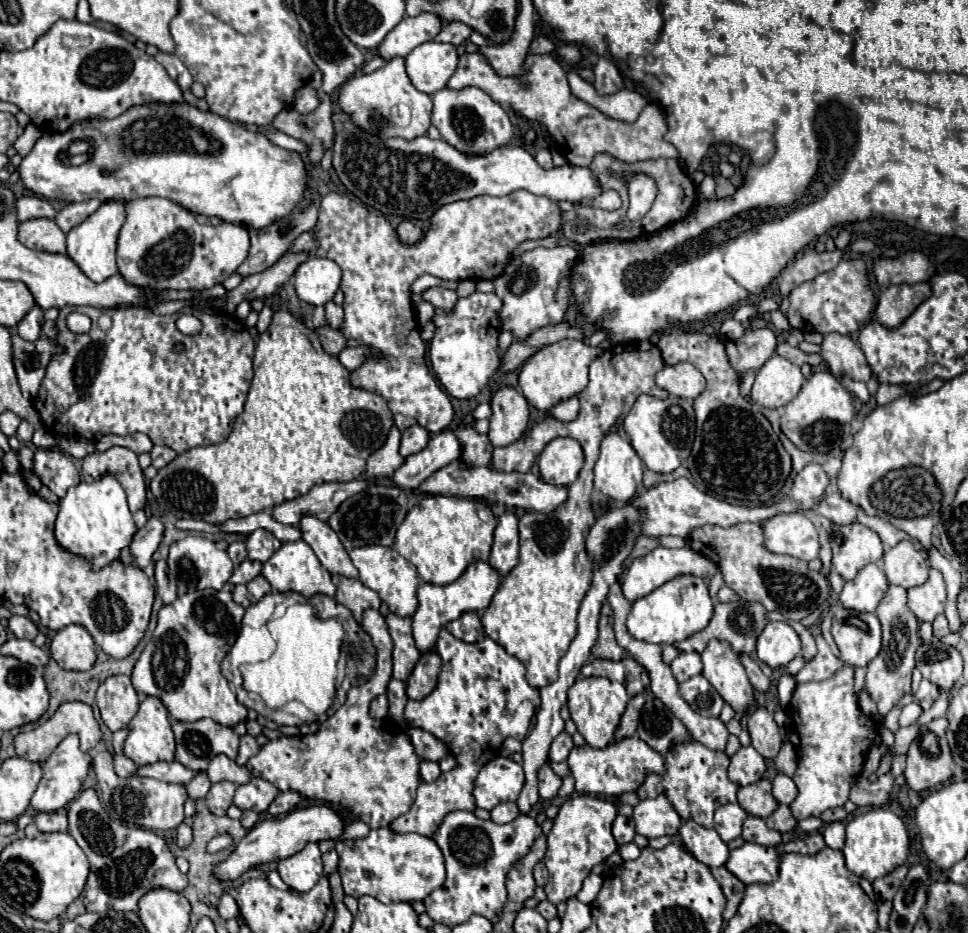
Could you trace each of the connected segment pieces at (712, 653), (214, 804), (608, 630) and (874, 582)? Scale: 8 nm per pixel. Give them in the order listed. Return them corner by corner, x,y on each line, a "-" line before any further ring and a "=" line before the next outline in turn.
710,641
702,653
706,681
720,693
720,697
736,711
742,713
754,701
754,689
748,681
738,653
732,653
722,641
=
220,781
220,783
214,783
206,795
206,805
212,813
216,815
226,815
228,807
232,805
232,797
234,797
234,791
236,791
236,783
230,783
230,781
=
608,603
602,605
600,613
600,623
598,623
598,641
592,647
592,655
596,659
610,659
610,661
620,661
626,657
626,651
616,643
614,631
612,631
612,609
=
866,565
854,581
848,581
840,593
840,603
846,609
860,613
874,613
880,605
884,593
888,589
888,581
880,565

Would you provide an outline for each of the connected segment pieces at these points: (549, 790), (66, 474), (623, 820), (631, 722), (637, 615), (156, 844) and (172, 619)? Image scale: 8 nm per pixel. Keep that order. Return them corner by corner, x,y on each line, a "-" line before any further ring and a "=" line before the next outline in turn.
546,763
538,771
538,793
542,799
552,799
562,785
562,779
552,771
552,767
=
38,449
34,455
34,469
40,481
60,499
66,491
80,483
80,475
72,459
56,449
=
618,815
614,819
614,823
612,823
612,835
614,835
618,847
630,843
634,839
634,835
636,835
634,825
632,825
632,819
630,817
624,817
624,815
=
640,693
636,697
630,699
622,719
620,719
620,725
614,733
614,741
620,741
620,739
626,739
626,737
632,737
636,733
636,727
638,727
638,721
640,721
640,709
646,701
646,693
=
680,575
664,583
662,587
654,589
650,595
634,601
626,627
634,639
662,645
688,639
690,635
702,631
710,619
712,619
712,601
708,595
706,581
700,581
700,577
692,575
=
84,789
68,805
68,833
90,861
90,875
82,891
82,901
90,913
104,913
106,907
138,913
138,901
148,891
162,887
182,893
188,885
188,877
178,871
166,841
150,829
128,827
110,819
94,789
=
192,591
158,611
158,625
132,671
138,695
158,697
176,721
214,719
224,727
236,727
248,709
236,701
236,693
222,677
220,663
240,633
244,607
234,603
228,591

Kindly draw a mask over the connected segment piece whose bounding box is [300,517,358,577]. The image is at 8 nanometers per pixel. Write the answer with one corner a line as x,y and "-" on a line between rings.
304,517
300,521
300,531
302,539
312,547
320,563
330,573
338,573
344,577
358,577
358,569
352,565
342,541
326,521
320,521
316,517

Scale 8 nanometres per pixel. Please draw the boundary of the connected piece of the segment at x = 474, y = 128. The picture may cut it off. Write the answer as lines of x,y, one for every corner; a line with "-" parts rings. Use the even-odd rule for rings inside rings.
440,89
432,95
432,125
440,131
440,137
464,155
486,155
512,141
514,131
508,113
494,103
482,89

